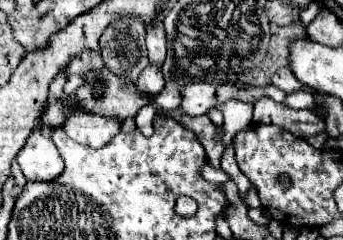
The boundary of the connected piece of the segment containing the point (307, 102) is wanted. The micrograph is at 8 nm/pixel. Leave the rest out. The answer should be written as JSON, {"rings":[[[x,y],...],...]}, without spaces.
{"rings":[[[299,89],[299,91],[293,91],[285,97],[283,105],[287,105],[289,109],[315,109],[315,99],[309,91],[305,89]]]}

